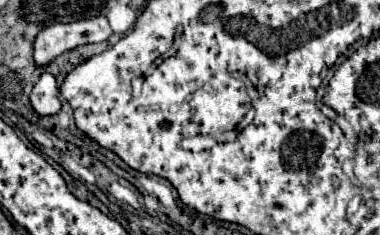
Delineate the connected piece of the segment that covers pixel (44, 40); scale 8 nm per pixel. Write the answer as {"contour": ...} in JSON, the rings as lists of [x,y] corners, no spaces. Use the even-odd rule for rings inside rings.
{"contour":[[[105,16],[77,20],[69,24],[53,24],[43,28],[35,38],[35,62],[47,64],[63,52],[89,42],[103,42],[111,36],[111,26]]]}

